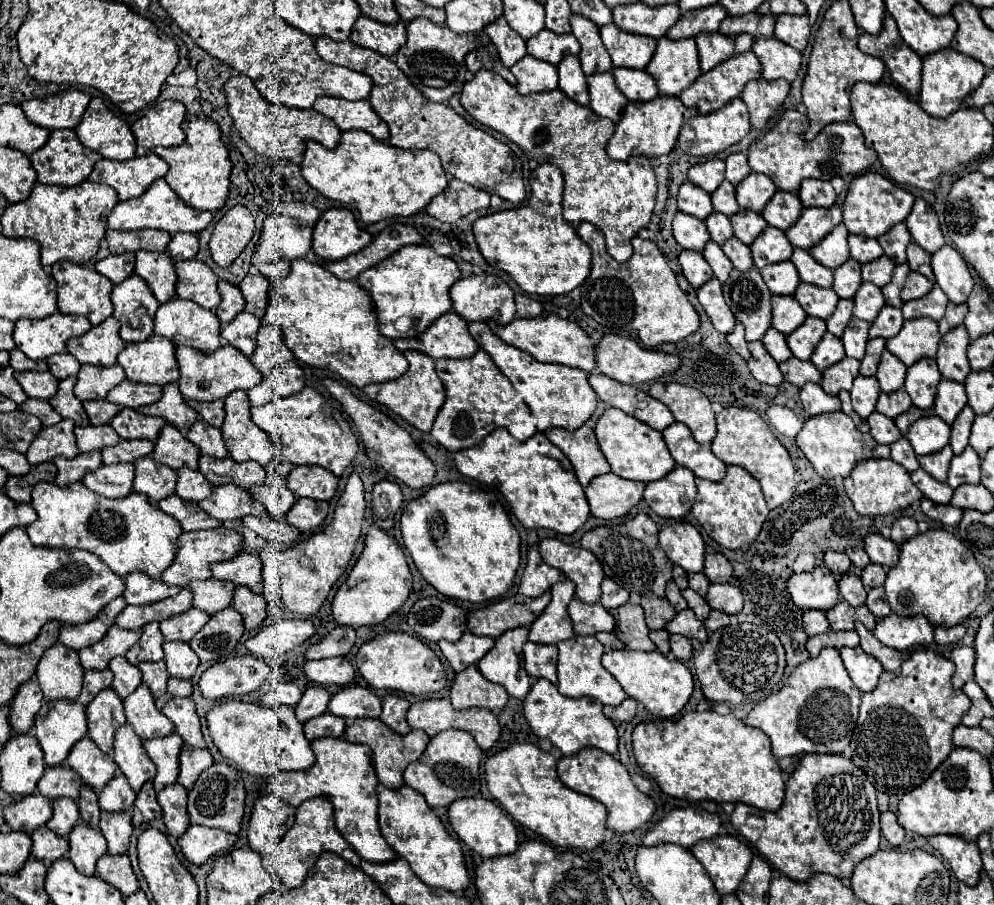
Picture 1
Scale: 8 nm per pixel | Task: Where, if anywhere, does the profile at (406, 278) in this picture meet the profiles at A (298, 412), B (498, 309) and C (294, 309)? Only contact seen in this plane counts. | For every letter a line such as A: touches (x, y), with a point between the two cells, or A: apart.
A: apart
B: touches (449, 293)
C: touches (374, 310)

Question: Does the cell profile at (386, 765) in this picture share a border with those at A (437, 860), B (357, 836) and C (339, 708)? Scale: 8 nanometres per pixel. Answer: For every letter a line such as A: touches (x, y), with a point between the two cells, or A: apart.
A: touches (391, 788)
B: touches (371, 757)
C: touches (364, 717)

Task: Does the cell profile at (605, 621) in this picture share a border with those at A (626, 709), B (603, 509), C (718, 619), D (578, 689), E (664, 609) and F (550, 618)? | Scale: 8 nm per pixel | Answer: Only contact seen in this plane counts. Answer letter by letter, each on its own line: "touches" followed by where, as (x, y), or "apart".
A: apart
B: apart
C: apart
D: touches (585, 635)
E: apart
F: touches (570, 616)

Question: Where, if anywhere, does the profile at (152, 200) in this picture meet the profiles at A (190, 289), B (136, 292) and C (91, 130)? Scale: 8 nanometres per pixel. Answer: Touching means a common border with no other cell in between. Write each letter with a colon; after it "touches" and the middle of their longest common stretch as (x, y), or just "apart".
A: apart
B: apart
C: apart

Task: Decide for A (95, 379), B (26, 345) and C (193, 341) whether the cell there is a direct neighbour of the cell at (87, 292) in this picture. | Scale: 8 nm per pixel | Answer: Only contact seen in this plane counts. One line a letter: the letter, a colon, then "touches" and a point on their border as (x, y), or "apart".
A: apart
B: touches (77, 314)
C: apart

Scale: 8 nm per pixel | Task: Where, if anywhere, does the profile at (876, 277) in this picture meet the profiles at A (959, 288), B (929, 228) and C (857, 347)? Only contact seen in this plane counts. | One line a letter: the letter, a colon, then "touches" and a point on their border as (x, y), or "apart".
A: apart
B: apart
C: apart

